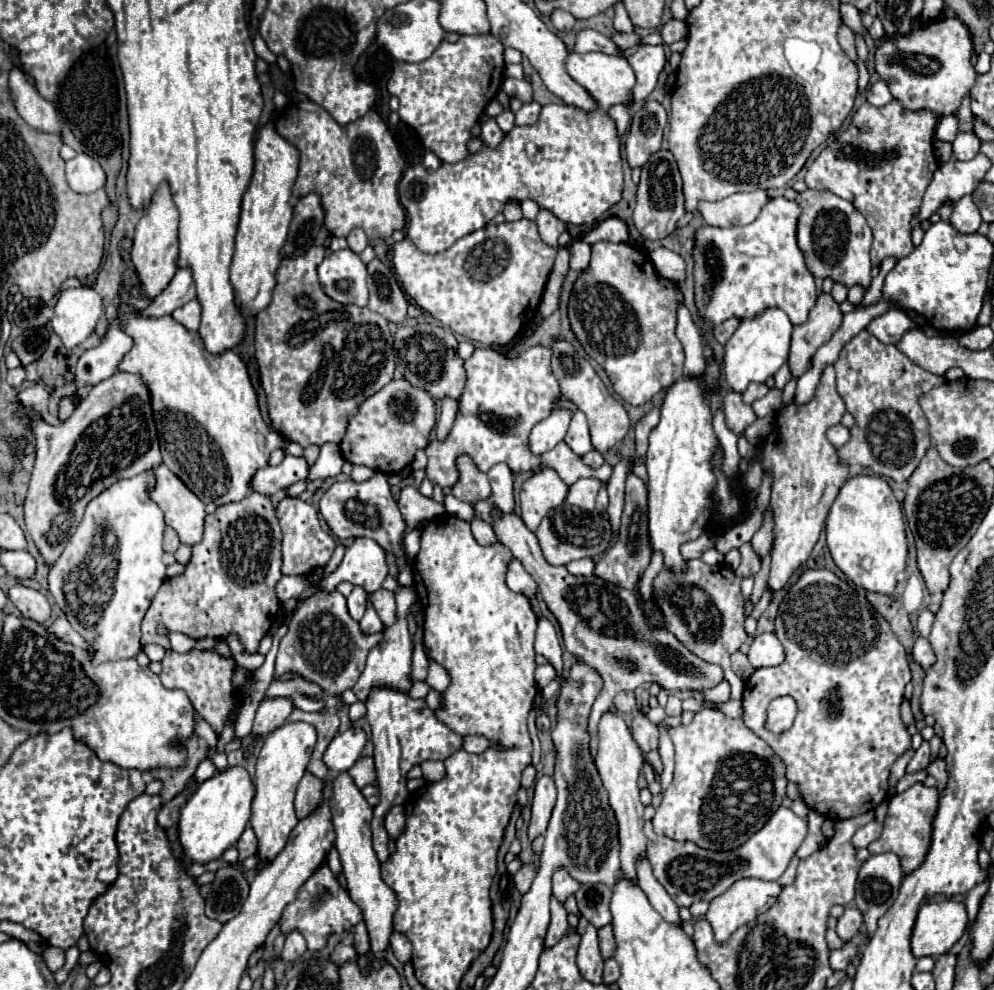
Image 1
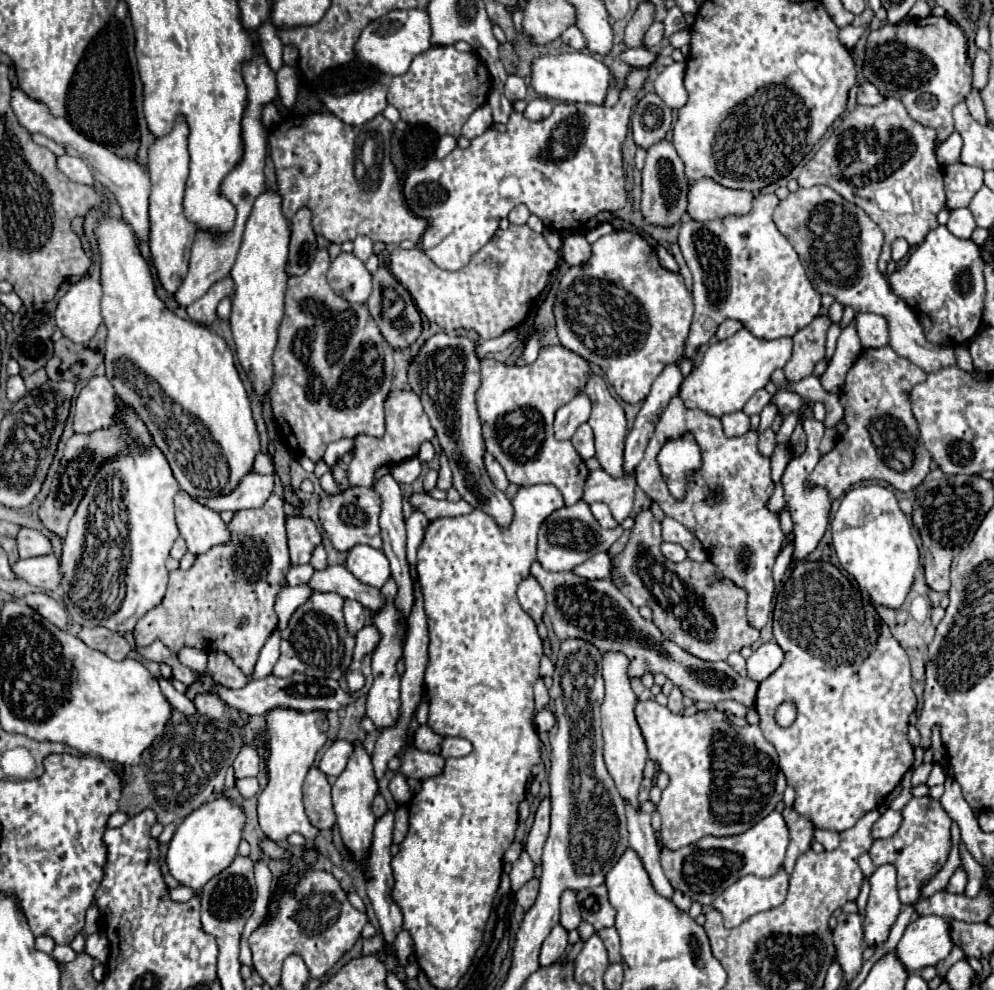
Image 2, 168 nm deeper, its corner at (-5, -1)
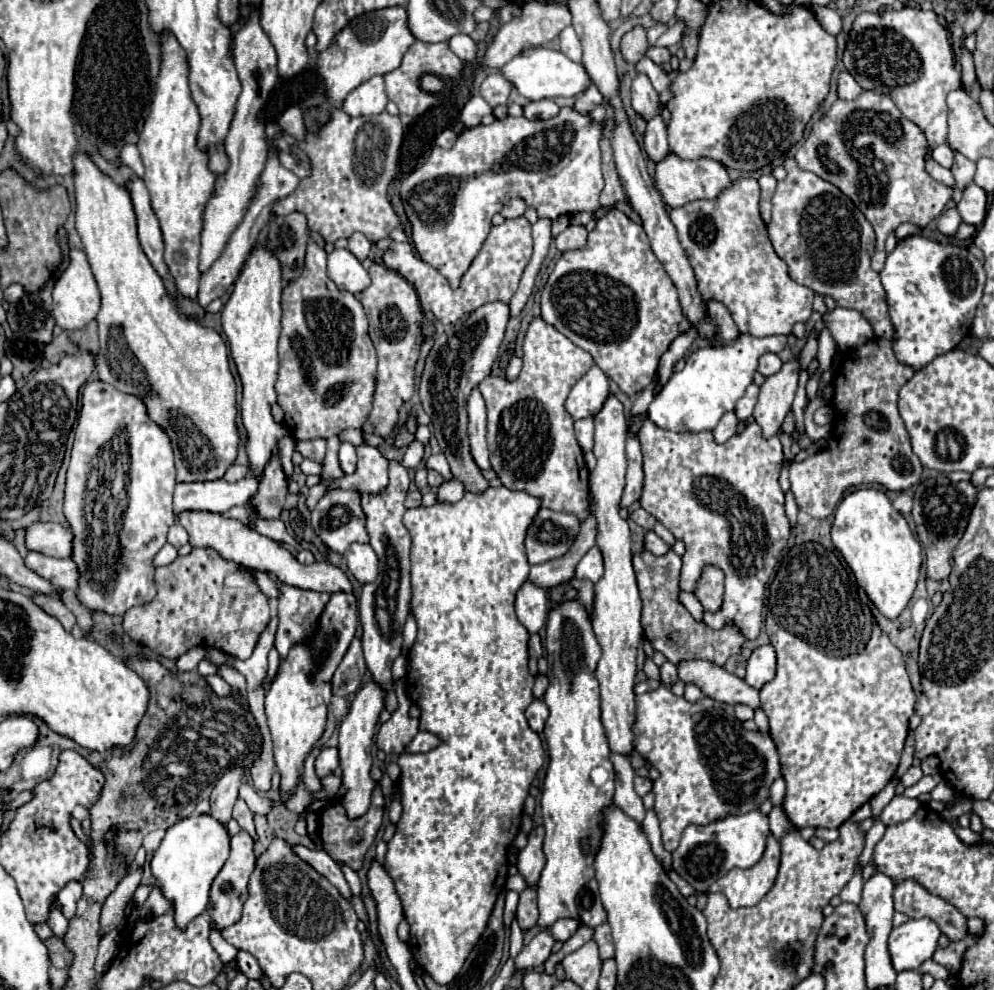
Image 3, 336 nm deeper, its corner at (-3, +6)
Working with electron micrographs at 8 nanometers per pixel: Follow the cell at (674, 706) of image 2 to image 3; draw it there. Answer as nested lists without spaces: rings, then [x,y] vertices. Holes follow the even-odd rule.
[[[666,661],[666,663],[660,667],[660,681],[662,681],[666,687],[668,687],[670,683],[678,681],[678,671],[676,671],[676,665],[674,665],[674,663]]]

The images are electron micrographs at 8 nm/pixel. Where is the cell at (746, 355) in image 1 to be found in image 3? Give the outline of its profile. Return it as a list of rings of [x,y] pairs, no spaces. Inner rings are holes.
[[[738,335],[732,345],[716,343],[694,351],[686,359],[684,369],[674,373],[674,377],[670,377],[670,381],[666,381],[666,385],[654,395],[654,401],[648,405],[648,419],[660,429],[670,429],[674,433],[712,431],[724,413],[734,411],[736,401],[752,383],[758,357],[764,353],[780,353],[786,343],[786,335],[770,335],[760,339],[752,335]]]

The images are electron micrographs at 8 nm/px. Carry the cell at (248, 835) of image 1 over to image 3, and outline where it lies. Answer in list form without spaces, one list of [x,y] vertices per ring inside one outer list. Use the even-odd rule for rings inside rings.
[[[294,845],[296,855],[306,861],[308,865],[312,865],[320,875],[324,875],[340,893],[344,899],[352,899],[352,891],[344,879],[344,873],[340,869],[340,865],[326,853],[326,851],[316,851],[316,849],[306,849],[302,845]]]

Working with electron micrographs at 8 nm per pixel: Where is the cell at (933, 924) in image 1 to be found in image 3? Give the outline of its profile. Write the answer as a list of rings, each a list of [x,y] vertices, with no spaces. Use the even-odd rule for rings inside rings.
[[[908,919],[900,927],[894,927],[888,937],[888,951],[894,969],[914,971],[924,961],[932,959],[938,947],[940,929],[930,919]]]

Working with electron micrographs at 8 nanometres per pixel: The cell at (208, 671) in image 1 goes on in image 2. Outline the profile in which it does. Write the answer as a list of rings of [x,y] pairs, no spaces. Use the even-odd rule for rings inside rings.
[[[202,672],[202,674],[198,674],[198,680],[194,680],[192,684],[186,686],[184,696],[194,700],[198,694],[212,694],[214,686],[218,686],[218,682],[210,676],[210,672]]]

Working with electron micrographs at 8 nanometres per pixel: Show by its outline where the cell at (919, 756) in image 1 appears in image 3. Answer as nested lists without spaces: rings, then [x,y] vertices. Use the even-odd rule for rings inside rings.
[[[910,767],[900,781],[902,781],[904,787],[912,787],[914,783],[920,781],[920,777],[922,777],[922,769],[920,769],[920,767]]]

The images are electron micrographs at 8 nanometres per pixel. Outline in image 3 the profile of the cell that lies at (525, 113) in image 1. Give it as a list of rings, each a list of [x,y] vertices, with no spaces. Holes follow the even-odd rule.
[[[542,99],[542,101],[532,101],[524,107],[524,117],[526,119],[550,119],[558,115],[558,103],[552,99]]]

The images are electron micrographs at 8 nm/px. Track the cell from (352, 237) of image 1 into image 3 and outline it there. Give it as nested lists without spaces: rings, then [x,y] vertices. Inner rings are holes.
[[[354,233],[348,239],[348,251],[354,253],[358,261],[364,261],[370,255],[370,249],[372,249],[372,243],[362,233]]]

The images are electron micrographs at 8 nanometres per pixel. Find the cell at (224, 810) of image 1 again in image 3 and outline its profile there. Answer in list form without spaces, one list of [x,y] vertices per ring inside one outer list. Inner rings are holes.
[[[208,813],[186,817],[178,823],[174,823],[166,831],[158,851],[154,853],[154,857],[150,861],[150,869],[152,869],[152,875],[154,875],[156,885],[160,887],[162,895],[168,901],[172,901],[174,921],[176,921],[178,929],[186,929],[186,925],[194,917],[198,917],[206,911],[208,901],[210,901],[210,885],[212,885],[214,877],[218,875],[218,871],[222,869],[222,865],[226,863],[228,853],[230,853],[228,831]]]

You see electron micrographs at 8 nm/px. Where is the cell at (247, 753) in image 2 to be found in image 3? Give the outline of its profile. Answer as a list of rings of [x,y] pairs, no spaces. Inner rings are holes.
[[[232,769],[216,783],[210,793],[210,815],[222,825],[226,825],[232,817],[232,805],[238,799],[238,787],[242,783],[242,777],[242,769]]]

